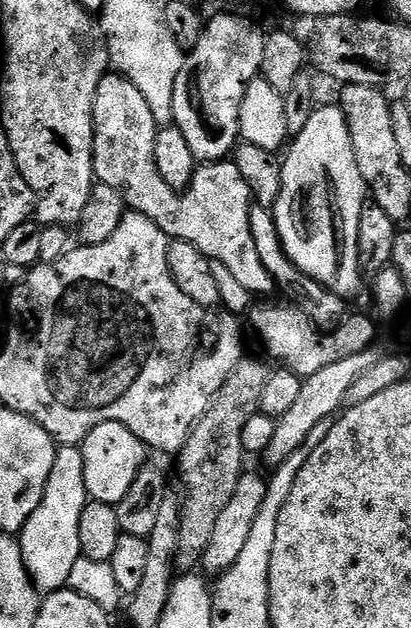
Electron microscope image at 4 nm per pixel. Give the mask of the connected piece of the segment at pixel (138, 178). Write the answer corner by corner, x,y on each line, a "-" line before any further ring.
108,72
97,84
97,96
93,100
93,124
95,125
95,176
109,188
121,192
125,204
137,214
149,216
157,228
166,232
168,239
193,244
212,262
225,264
233,277
239,281
252,296
267,294
276,289
274,279
265,268
261,256
257,256
257,244
253,244
253,232
249,228
249,216
253,205
253,195
249,184
245,184
245,176
237,169
233,160
209,162
200,165
197,177
183,190
174,190
161,180
161,172
157,172
157,164
153,160
153,144
157,127
153,120
153,112
149,112
149,103
141,96
141,88
133,84
121,74

